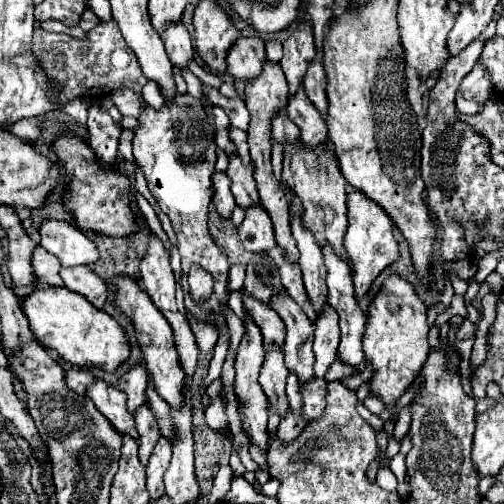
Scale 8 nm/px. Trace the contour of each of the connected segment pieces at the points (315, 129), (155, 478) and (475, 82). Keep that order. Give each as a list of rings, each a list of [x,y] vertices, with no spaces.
[[[303,86],[289,100],[289,106],[285,110],[287,110],[289,118],[301,128],[301,142],[305,142],[305,146],[317,148],[321,144],[325,144],[327,124],[321,118],[321,114],[317,112],[317,108],[311,106],[311,102],[309,102]]]
[[[161,438],[147,464],[147,488],[151,494],[151,502],[165,494],[163,476],[165,476],[169,462],[171,462],[171,450],[169,450],[169,446],[165,446],[165,438]]]
[[[477,64],[457,90],[457,110],[461,114],[477,114],[477,104],[485,104],[493,92],[491,76],[483,64]]]

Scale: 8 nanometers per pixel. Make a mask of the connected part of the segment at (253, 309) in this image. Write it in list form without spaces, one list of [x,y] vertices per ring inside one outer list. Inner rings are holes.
[[[243,294],[243,304],[253,314],[253,320],[257,322],[257,326],[261,328],[265,354],[269,350],[273,350],[275,346],[283,346],[285,324],[279,318],[279,314],[275,310],[271,310],[269,306],[261,306],[261,302],[257,302],[255,298],[249,298],[247,294]]]

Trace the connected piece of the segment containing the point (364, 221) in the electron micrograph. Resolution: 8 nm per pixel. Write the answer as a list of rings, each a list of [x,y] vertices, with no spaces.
[[[353,190],[347,198],[349,206],[349,226],[345,232],[345,250],[355,266],[353,274],[353,286],[355,286],[355,298],[363,298],[375,278],[393,262],[399,260],[399,250],[397,250],[397,240],[393,236],[393,222],[391,218],[381,210],[381,206],[375,206],[375,202],[369,202],[359,190]]]

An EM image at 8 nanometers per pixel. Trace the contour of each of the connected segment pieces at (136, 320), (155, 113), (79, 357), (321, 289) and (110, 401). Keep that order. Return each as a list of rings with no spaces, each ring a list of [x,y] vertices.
[[[115,278],[115,286],[117,286],[115,304],[121,312],[125,312],[133,320],[133,326],[135,326],[135,332],[137,332],[137,338],[139,338],[139,344],[143,350],[145,370],[147,370],[149,378],[153,378],[155,390],[175,410],[185,406],[185,398],[183,398],[185,372],[179,362],[179,354],[177,354],[175,342],[173,342],[173,332],[171,332],[169,322],[165,322],[165,316],[151,304],[151,298],[141,290],[141,286],[137,282],[133,282],[131,278]]]
[[[177,94],[171,100],[165,100],[161,110],[155,110],[149,104],[145,104],[145,110],[137,118],[137,122],[139,124],[135,128],[135,138],[133,138],[133,156],[147,180],[149,192],[157,200],[157,206],[171,218],[171,224],[177,232],[183,280],[187,278],[191,264],[199,264],[215,280],[213,294],[205,300],[205,306],[197,304],[191,298],[189,284],[183,282],[185,308],[193,312],[197,318],[207,320],[209,316],[203,310],[209,308],[221,312],[221,304],[227,302],[229,298],[225,294],[229,264],[225,254],[221,254],[221,250],[213,246],[213,240],[209,238],[207,230],[207,206],[211,204],[213,196],[211,174],[215,172],[215,160],[217,160],[217,146],[213,142],[215,130],[211,118],[207,116],[203,102],[199,98],[193,98],[189,94]]]
[[[37,288],[21,306],[29,318],[35,338],[45,348],[57,350],[63,360],[75,366],[95,366],[115,372],[129,358],[131,346],[119,322],[103,310],[89,306],[89,300],[81,298],[81,294],[73,294],[65,288]]]
[[[293,216],[291,226],[293,226],[293,238],[295,238],[297,248],[301,252],[299,268],[303,272],[305,290],[307,290],[307,296],[311,300],[315,314],[321,316],[325,302],[327,302],[327,284],[325,284],[327,270],[325,270],[325,262],[323,262],[323,252],[317,246],[315,238],[311,234],[305,234],[305,230],[301,230],[297,216]]]
[[[95,380],[93,386],[89,386],[87,396],[93,400],[95,408],[101,414],[105,414],[105,418],[109,418],[111,426],[121,436],[131,436],[131,438],[139,440],[139,434],[135,430],[135,420],[127,412],[127,406],[125,406],[125,394],[121,394],[117,388],[109,386],[103,380]]]

